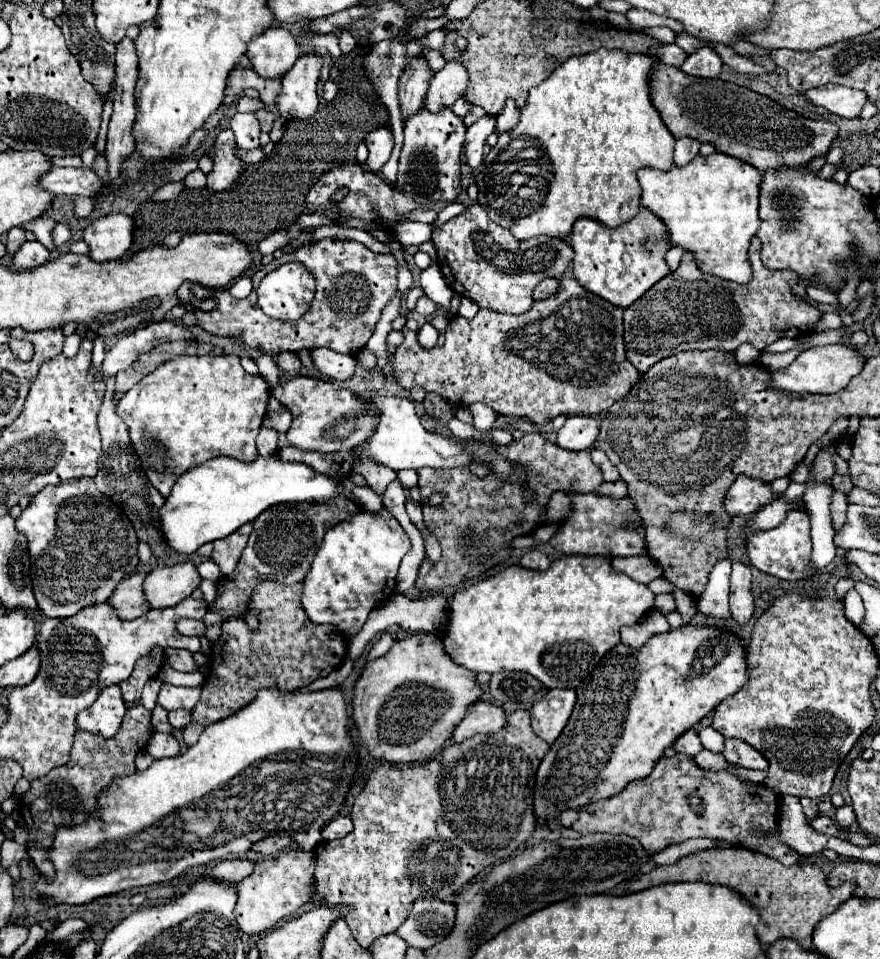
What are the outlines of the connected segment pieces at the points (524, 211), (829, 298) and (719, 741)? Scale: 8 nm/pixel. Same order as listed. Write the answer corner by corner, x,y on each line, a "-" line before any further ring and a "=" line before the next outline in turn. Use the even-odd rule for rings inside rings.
596,49
592,53
584,53
584,55
576,55
570,57
568,61
564,61
556,71
552,71
550,77
546,77
540,85
536,85
534,89
530,89
528,93
528,101
524,105
524,109
520,109
520,121
518,125
510,131
498,137
496,147
492,147
488,151
488,155
484,157
482,165
476,169
476,185
478,185
478,205
488,213
488,217
502,225
504,229
508,229
516,239
524,241
536,235
550,235
550,237
568,237
572,231
572,225
578,217
592,217
600,223
604,223
606,227
618,227
626,221
630,221
638,209
640,209
640,183
636,179
638,169
642,167
656,167
662,171
668,171
672,167
672,151
674,151
674,137
670,135
670,129
664,125
660,113
656,111
656,107
652,105
652,89
650,89
650,79
652,79
652,71
654,71
656,61
644,53
624,53
618,49
-
532,139
538,139
544,151
532,151
=
810,286
807,288
806,293
810,300
834,306
839,305
839,300
836,294
826,290
821,290
818,287
=
708,725
708,727
704,727
700,731
700,739
702,739
704,749
716,751
716,753
720,753
724,749
724,737
722,737
722,733
718,733
712,725

